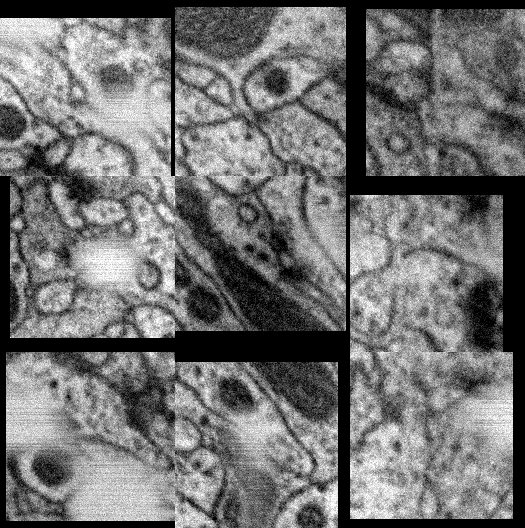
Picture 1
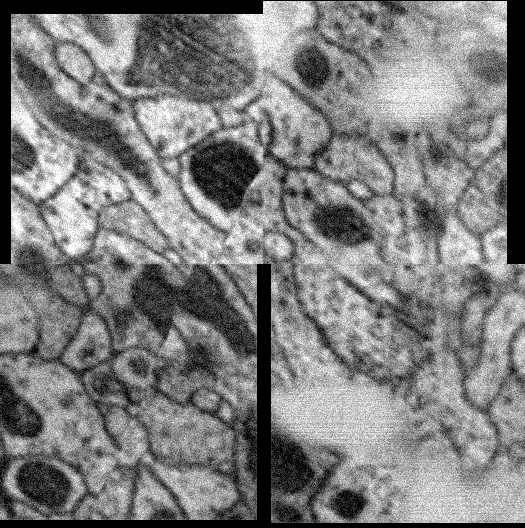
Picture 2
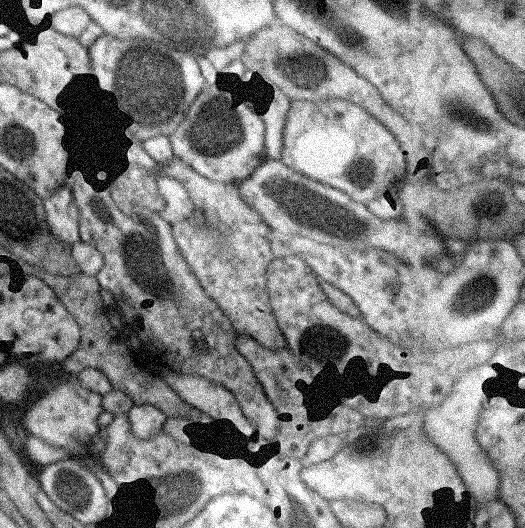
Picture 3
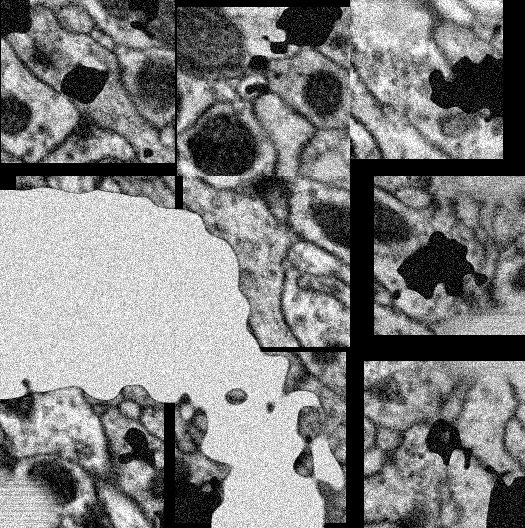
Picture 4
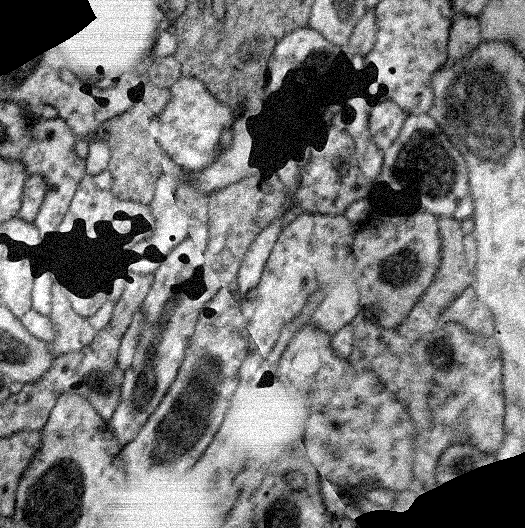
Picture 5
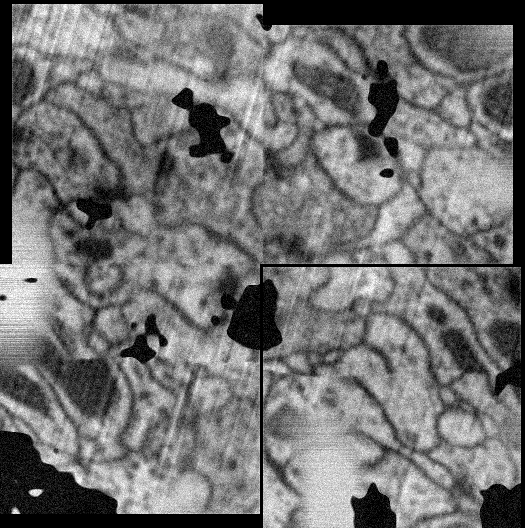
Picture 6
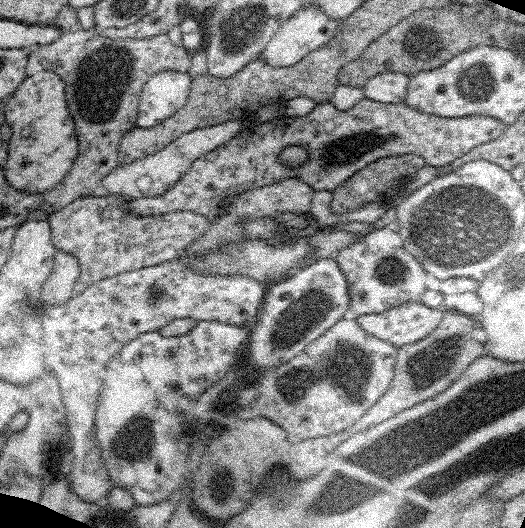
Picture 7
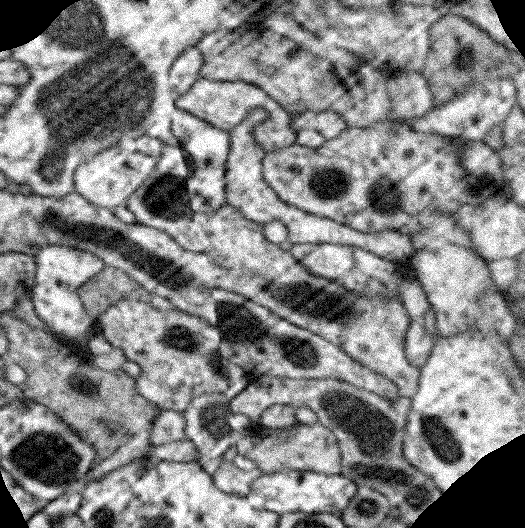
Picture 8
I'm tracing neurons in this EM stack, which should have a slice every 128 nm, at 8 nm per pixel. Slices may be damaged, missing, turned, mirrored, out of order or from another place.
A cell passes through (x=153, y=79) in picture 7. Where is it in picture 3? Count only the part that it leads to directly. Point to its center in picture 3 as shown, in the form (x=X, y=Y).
(x=146, y=423)

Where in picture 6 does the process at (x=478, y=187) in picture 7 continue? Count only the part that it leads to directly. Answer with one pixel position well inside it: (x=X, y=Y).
(x=424, y=127)

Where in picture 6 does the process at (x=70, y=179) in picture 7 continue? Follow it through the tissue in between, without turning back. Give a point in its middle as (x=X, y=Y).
(x=486, y=473)

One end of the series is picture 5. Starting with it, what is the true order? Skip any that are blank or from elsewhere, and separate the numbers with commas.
5, 6, 1, 8, 2, 4, 3, 7

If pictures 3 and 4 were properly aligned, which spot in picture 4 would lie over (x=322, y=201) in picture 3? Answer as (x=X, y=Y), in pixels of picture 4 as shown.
(x=336, y=208)

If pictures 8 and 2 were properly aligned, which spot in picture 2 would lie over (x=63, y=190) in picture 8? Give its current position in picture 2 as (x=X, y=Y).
(x=132, y=112)

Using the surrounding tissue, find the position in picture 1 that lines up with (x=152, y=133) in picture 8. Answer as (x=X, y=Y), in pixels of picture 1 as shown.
(x=231, y=82)

